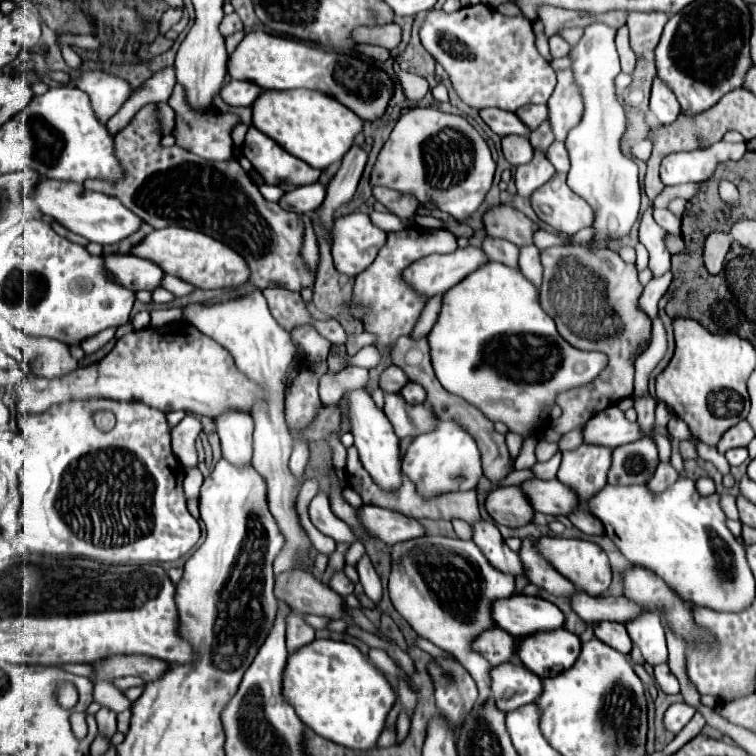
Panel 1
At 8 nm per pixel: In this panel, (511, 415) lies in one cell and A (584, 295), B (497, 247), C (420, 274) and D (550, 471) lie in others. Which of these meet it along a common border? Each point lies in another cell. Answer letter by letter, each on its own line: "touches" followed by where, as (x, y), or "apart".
A: touches (572, 346)
B: touches (503, 264)
C: touches (466, 276)
D: apart

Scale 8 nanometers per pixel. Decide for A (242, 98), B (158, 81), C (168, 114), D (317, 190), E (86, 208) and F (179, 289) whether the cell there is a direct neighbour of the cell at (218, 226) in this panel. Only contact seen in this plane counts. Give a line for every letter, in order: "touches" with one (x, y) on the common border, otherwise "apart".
A: apart
B: touches (136, 112)
C: touches (160, 119)
D: touches (287, 210)
E: touches (130, 209)
F: apart

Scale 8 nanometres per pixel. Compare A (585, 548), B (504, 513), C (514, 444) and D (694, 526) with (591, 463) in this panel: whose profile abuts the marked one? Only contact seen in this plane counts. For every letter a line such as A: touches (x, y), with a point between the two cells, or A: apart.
A: apart
B: apart
C: apart
D: touches (597, 491)

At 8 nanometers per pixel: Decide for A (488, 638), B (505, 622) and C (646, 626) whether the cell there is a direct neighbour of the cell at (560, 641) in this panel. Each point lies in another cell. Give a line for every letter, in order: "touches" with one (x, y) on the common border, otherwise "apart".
A: touches (518, 650)
B: touches (542, 631)
C: apart

